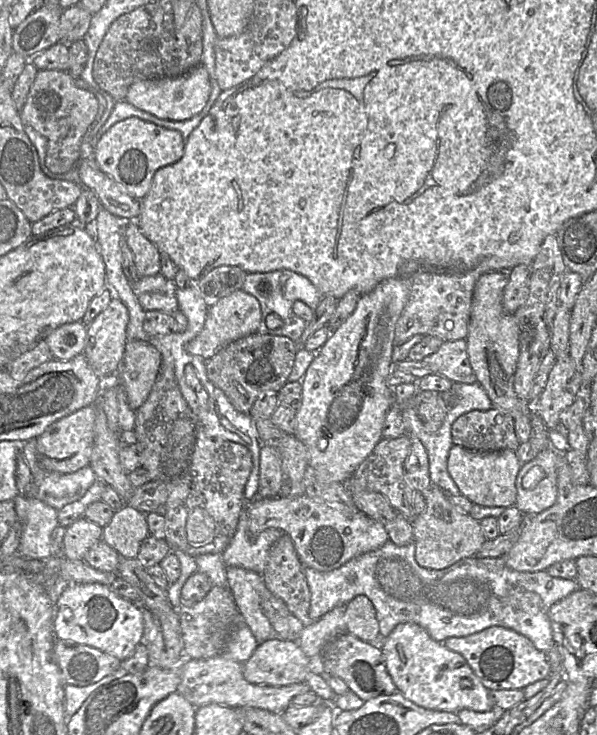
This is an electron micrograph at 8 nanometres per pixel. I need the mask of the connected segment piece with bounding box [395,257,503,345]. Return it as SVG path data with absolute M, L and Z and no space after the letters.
M496 257L483 258L473 269L466 272L419 272L412 275L409 278L408 299L395 328L395 344L401 345L415 335L432 335L442 339L443 341L465 340L468 334L474 286L483 274L503 270L501 260L502 259Z

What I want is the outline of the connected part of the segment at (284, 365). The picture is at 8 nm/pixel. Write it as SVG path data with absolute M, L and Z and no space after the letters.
M256 332L231 342L206 359L207 377L224 392L237 411L250 414L253 404L262 394L278 392L288 382L300 348L299 342L288 337Z

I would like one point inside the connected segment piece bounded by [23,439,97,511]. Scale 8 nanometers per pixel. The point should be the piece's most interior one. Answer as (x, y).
(56, 489)

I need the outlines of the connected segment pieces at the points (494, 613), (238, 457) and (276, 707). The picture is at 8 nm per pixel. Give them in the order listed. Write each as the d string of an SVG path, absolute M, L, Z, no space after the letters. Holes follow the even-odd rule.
M388 540L384 545L382 545L380 548L361 554L357 557L352 558L339 568L336 568L334 570L330 571L319 571L314 568L305 567L305 575L307 579L307 583L310 589L310 608L309 608L309 615L313 620L316 620L332 610L333 608L337 606L346 606L353 598L355 598L358 595L364 595L366 596L374 605L376 610L376 618L378 620L379 624L379 632L381 635L382 640L387 637L390 632L400 623L406 623L406 622L413 622L424 628L429 635L435 639L436 641L443 642L445 639L450 637L463 637L468 636L470 634L474 634L476 632L480 632L488 627L491 626L502 626L509 629L512 629L523 636L527 637L534 646L543 652L544 654L547 654L550 652L550 650L554 647L554 640L552 636L552 629L551 629L551 623L549 620L548 612L552 605L557 603L558 601L562 600L563 598L567 597L571 593L581 589L576 581L576 579L568 580L558 577L552 577L550 576L546 571L537 571L537 572L522 572L517 571L509 568L503 557L497 557L497 558L480 558L480 557L468 557L461 559L457 561L456 563L452 564L449 567L443 568L443 569L428 569L425 567L420 566L416 559L415 559L415 543L412 541L408 545L399 546L393 543L392 541Z
M164 360L146 401L135 410L134 433L141 445L142 468L150 473L152 481L162 481L167 487L164 539L172 552L183 551L195 558L203 554L222 554L248 503L245 486L252 469L249 449L206 433L180 391L174 364ZM195 507L205 509L215 523L214 534L202 543L189 541L186 533L188 515Z
M222 656L204 659L186 658L180 664L181 681L177 692L196 709L207 704L221 704L232 708L257 708L273 713L281 713L291 700L306 693L310 688L305 683L286 686L253 684L243 676L243 663Z

